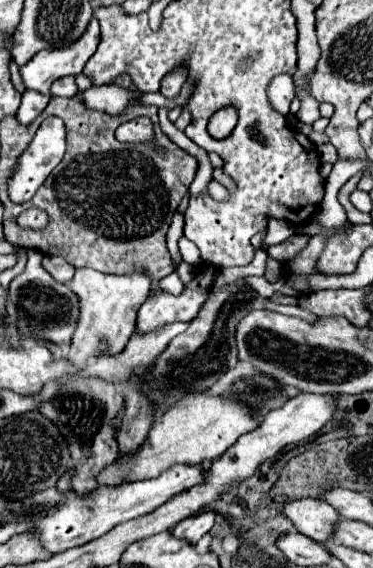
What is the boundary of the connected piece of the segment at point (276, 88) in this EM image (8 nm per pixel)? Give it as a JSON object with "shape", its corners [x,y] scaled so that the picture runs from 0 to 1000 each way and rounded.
{"shape":[[[740,132],[729,143],[724,143],[724,153],[718,153],[718,171],[724,171],[724,185],[756,199],[756,202],[772,202],[772,192],[777,192],[777,181],[788,174],[788,143],[777,132]]]}

